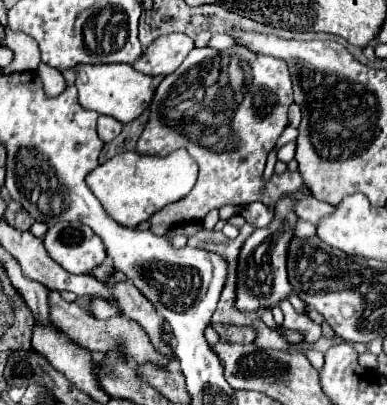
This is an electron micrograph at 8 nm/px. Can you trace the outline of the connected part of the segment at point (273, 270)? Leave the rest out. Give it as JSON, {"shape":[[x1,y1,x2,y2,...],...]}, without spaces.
{"shape":[[284,195,278,199,274,207,274,219,268,227,256,229,244,243,240,257,238,257,238,297,236,307,240,311,258,311,262,307,274,307,278,301,286,299,292,293,288,273,286,273,286,259,288,247,294,239,294,229,298,223,298,215,294,211,296,199]]}

